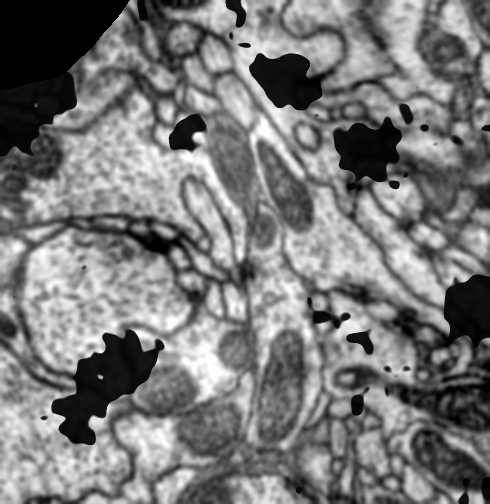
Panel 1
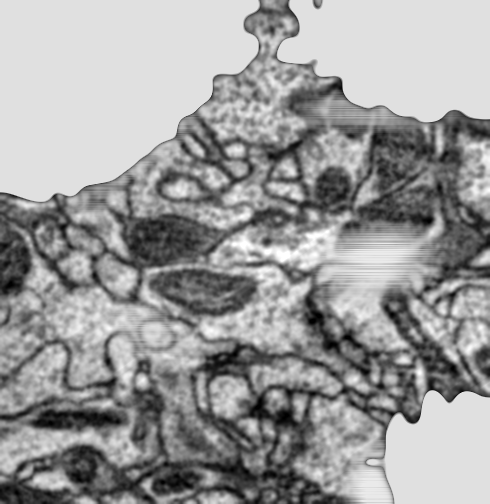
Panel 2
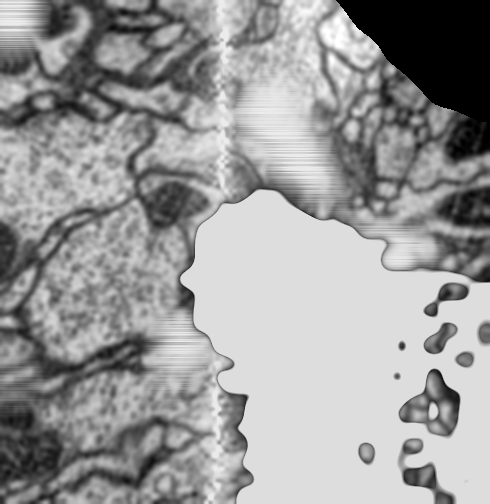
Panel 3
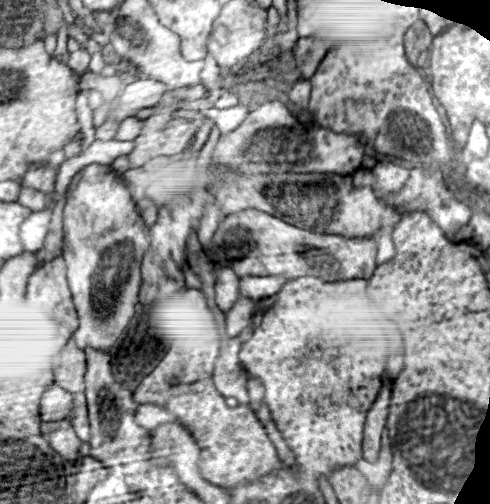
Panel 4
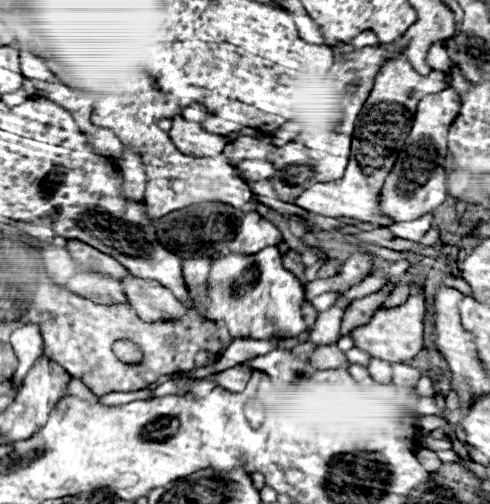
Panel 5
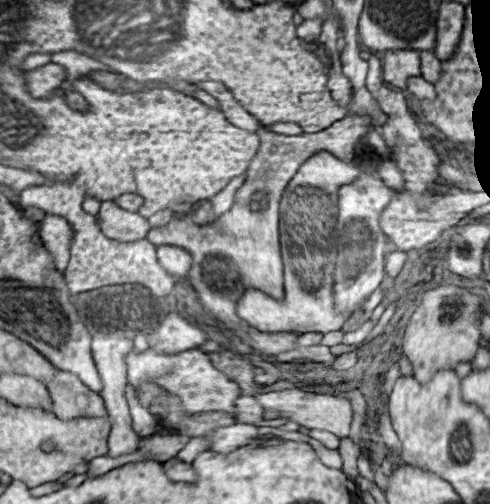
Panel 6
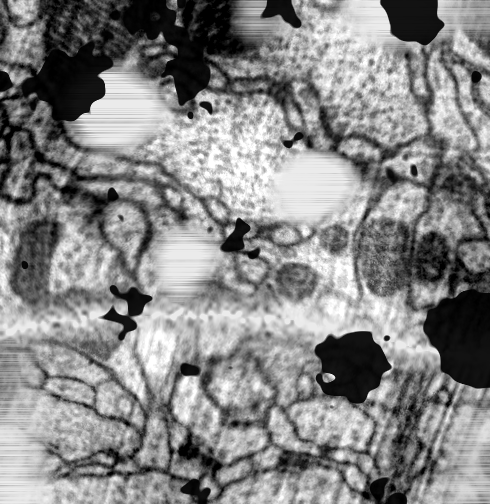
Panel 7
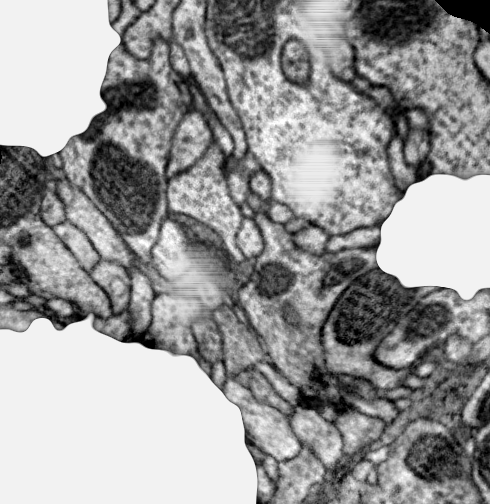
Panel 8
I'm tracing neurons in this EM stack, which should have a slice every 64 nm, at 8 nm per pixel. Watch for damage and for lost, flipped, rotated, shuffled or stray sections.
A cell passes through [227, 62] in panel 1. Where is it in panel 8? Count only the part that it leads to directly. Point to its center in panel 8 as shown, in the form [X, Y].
[76, 242]

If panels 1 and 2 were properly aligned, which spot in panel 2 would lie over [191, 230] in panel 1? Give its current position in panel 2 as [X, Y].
[200, 169]

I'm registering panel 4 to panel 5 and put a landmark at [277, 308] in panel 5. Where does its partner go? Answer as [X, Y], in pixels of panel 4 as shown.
[94, 209]

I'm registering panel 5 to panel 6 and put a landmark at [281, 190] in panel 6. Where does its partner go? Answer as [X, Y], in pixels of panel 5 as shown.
[357, 111]

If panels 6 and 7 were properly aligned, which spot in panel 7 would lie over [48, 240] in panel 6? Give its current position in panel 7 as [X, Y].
[110, 239]

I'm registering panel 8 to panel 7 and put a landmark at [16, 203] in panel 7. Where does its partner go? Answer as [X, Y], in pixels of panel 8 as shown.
[130, 54]

